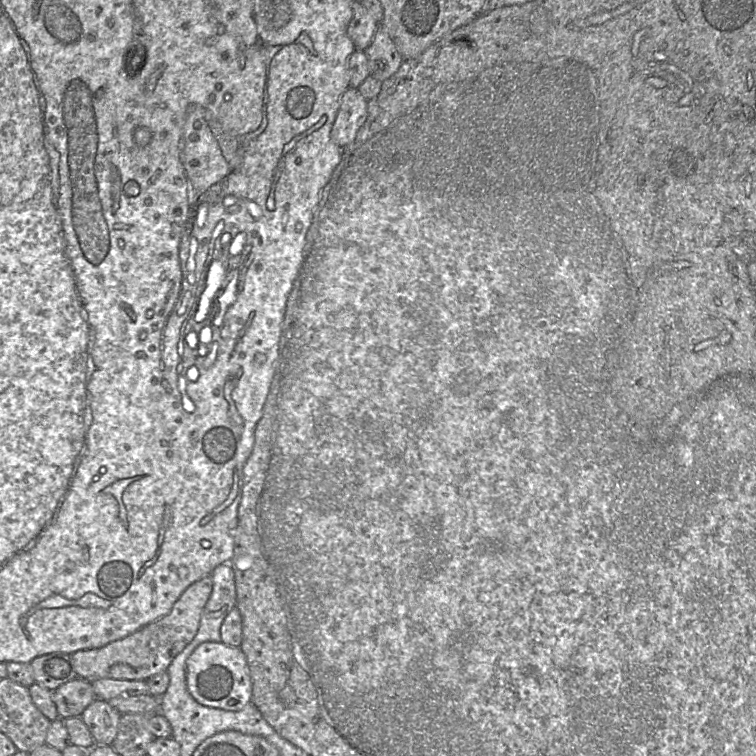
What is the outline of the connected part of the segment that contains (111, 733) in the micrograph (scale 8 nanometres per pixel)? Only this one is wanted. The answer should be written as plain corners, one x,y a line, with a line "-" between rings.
96,698
80,717
93,736
95,745
111,745
117,735
121,715
108,701

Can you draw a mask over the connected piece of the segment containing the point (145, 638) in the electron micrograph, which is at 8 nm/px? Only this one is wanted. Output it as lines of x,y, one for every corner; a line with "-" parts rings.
206,576
186,588
174,603
171,611
164,617
103,647
79,650
70,654
77,677
88,681
102,678
147,680
160,672
167,671
172,660
196,635
212,587
212,576

